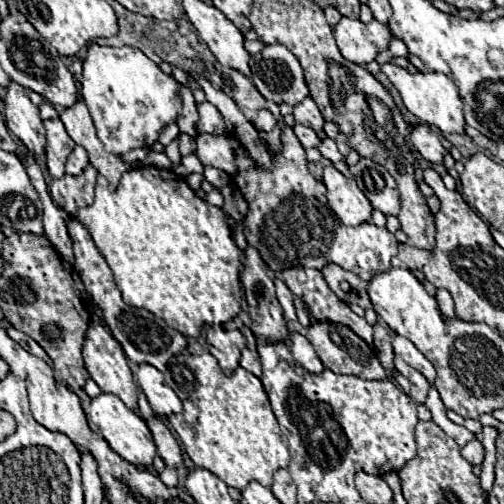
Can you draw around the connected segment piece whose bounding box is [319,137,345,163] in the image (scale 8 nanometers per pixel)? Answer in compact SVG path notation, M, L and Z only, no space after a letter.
M323 137L323 139L321 139L319 151L321 151L321 155L323 155L325 159L329 159L329 161L333 161L333 163L337 163L337 161L343 161L343 159L345 159L345 157L339 153L339 149L337 149L335 141L333 141L333 139L329 139L329 137Z

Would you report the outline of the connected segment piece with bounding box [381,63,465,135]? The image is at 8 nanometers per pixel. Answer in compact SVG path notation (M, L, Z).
M393 63L381 65L381 71L389 77L395 89L401 93L405 107L419 117L421 121L439 127L445 135L447 133L465 133L465 115L463 115L463 101L459 99L459 89L455 83L443 73L415 73L411 75L407 69L401 69Z

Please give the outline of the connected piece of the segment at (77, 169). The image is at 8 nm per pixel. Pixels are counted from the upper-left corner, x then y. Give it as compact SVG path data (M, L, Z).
M75 145L75 149L73 149L73 151L69 153L69 157L67 157L65 173L67 173L67 175L81 175L87 163L89 163L89 159L87 159L87 151L83 151L83 147Z

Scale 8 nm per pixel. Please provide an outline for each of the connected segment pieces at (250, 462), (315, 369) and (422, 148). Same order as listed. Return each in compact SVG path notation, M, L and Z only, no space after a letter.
M207 351L201 355L175 355L167 369L167 383L183 403L183 411L171 415L169 421L191 461L239 491L253 479L271 487L273 473L287 467L291 457L263 383L243 367L237 367L231 377L223 375L217 359Z
M291 331L291 333L289 333L289 341L291 341L291 345L293 345L293 357L295 357L295 361L297 361L301 367L305 367L305 369L311 371L311 373L321 373L321 371L323 371L323 363L321 363L321 359L317 357L313 345L311 345L301 333Z
M421 123L411 131L411 145L423 155L425 161L429 163L443 163L443 157L447 149L441 145L439 133L435 133L429 125Z

